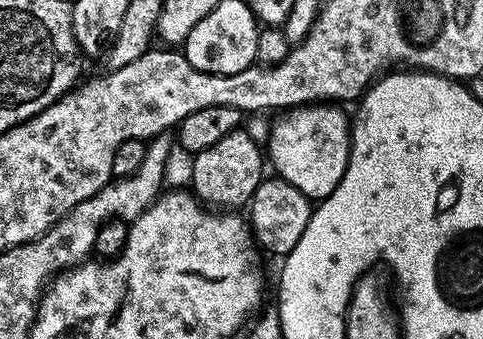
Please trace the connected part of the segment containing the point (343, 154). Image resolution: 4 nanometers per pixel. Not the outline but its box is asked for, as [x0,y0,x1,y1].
[267,102,351,201]

